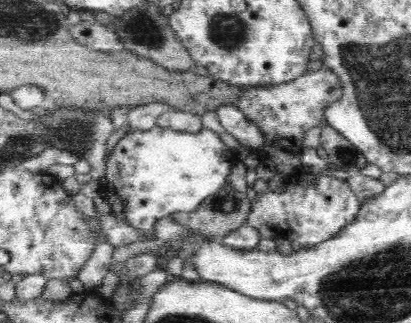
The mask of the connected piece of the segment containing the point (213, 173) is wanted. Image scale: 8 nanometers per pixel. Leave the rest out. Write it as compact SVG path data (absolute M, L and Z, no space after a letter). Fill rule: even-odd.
M158 125L150 130L128 131L107 156L101 193L118 220L141 230L145 240L154 240L154 226L160 218L174 212L194 212L211 194L228 185L230 153L220 136L206 127L195 133Z

